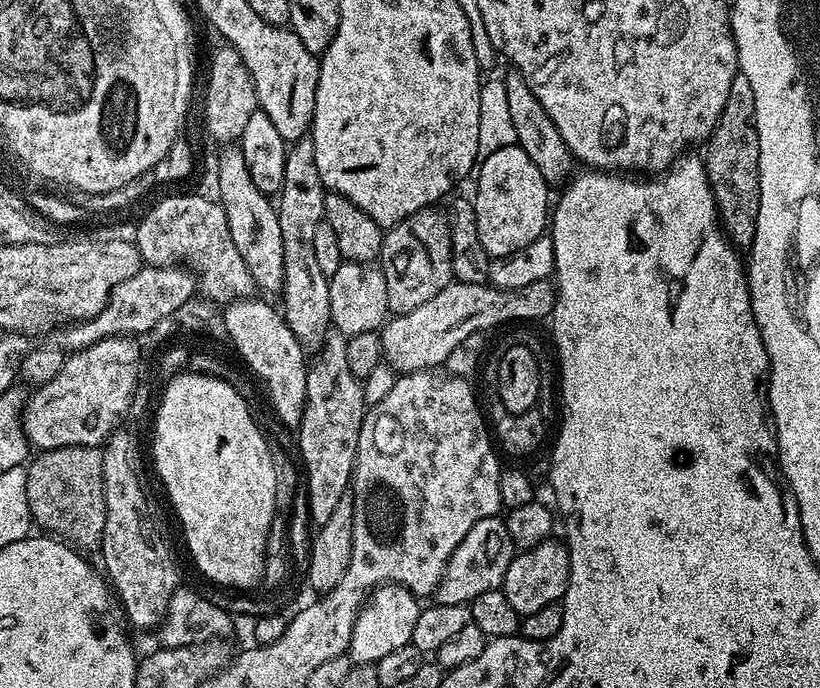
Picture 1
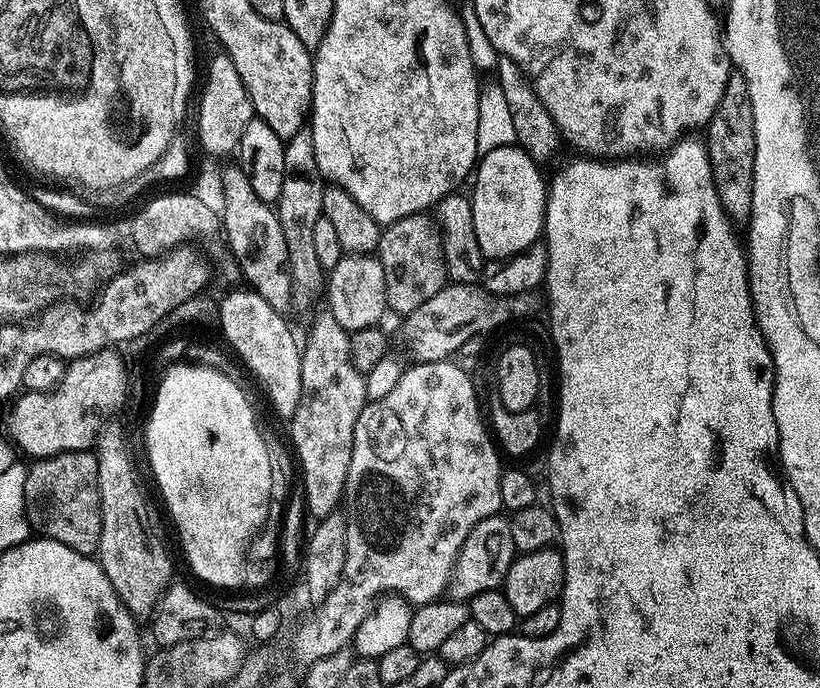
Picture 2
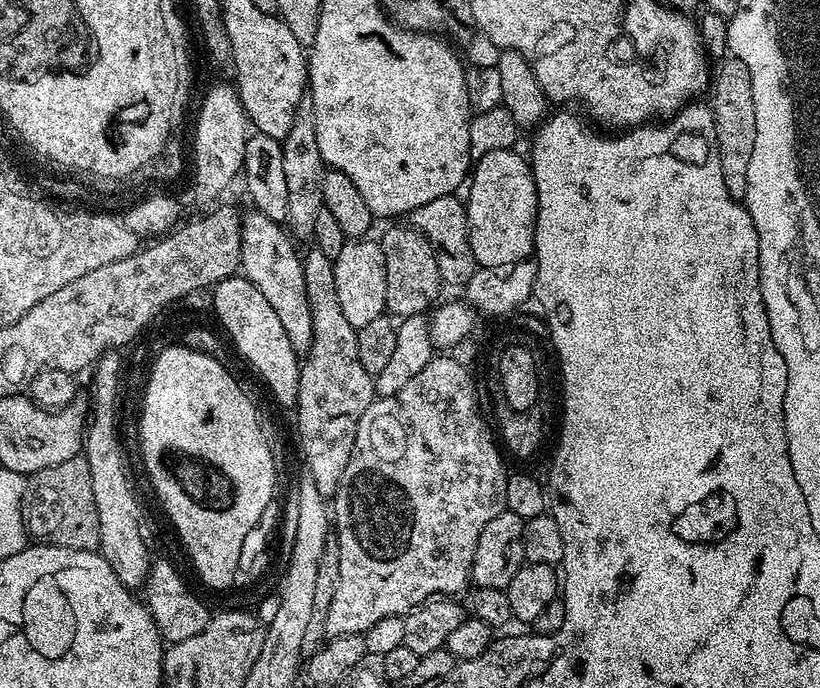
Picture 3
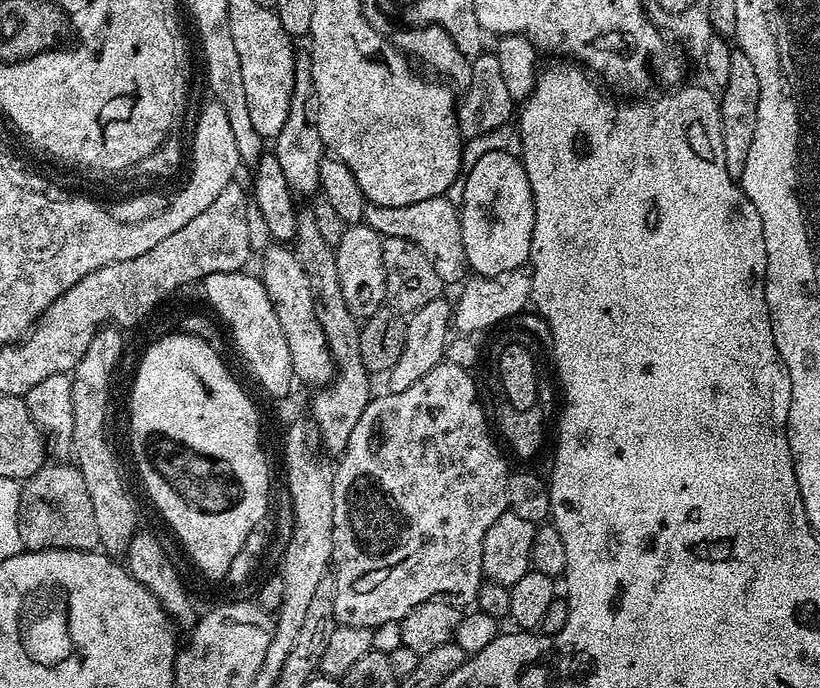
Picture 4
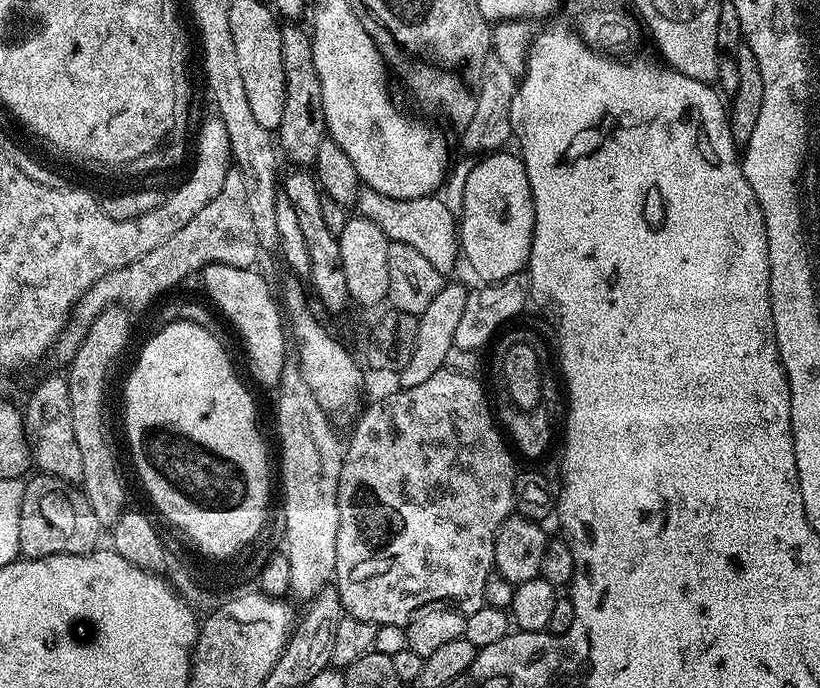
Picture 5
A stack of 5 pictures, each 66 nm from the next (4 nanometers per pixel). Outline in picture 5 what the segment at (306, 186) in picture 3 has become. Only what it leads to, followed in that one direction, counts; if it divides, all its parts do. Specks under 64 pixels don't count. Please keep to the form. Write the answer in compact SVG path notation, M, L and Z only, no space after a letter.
M288 22L280 29L282 34L282 70L286 74L286 102L282 106L282 122L278 129L278 148L292 166L315 165L318 146L326 139L322 114L322 82L314 70L312 38L296 22Z

